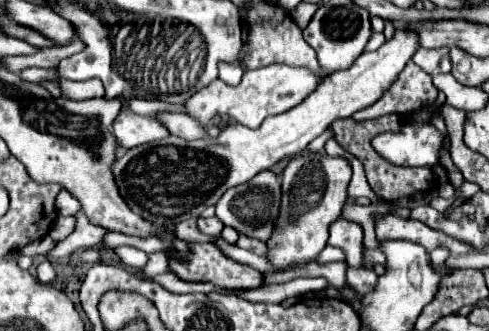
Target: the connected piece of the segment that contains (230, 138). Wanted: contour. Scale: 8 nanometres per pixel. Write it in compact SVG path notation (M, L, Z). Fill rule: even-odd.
M396 29L394 39L386 41L378 51L362 53L350 69L328 75L318 89L306 97L306 101L286 113L266 117L258 129L232 123L218 135L218 139L204 137L188 141L170 135L162 141L128 149L120 159L114 161L114 179L118 191L130 209L146 221L158 225L178 225L184 219L196 219L206 207L216 205L226 189L250 181L260 171L270 169L288 155L304 151L306 145L322 135L334 119L350 117L352 113L378 101L416 49L418 37L406 29Z

